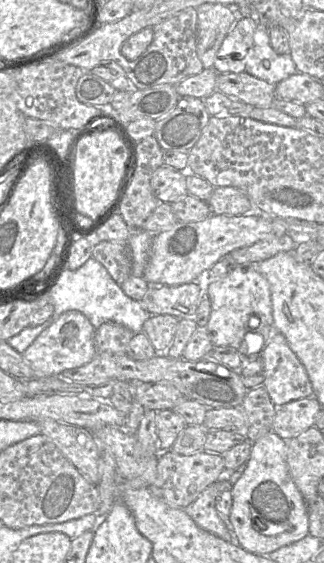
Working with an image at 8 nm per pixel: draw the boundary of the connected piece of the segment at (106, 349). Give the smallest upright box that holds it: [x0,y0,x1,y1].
[94,322,134,354]

